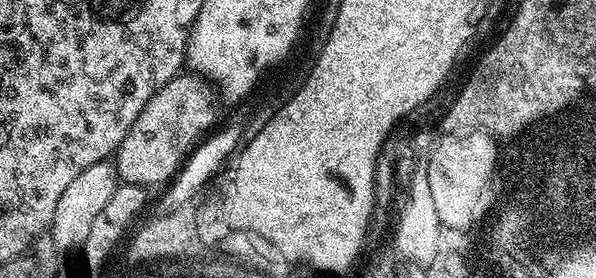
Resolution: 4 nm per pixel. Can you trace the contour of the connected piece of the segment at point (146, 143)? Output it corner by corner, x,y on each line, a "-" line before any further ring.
177,74
152,95
142,114
134,118
134,126
130,126
126,138
122,138
114,153
114,163
117,177
123,183
137,184
145,190
151,189
151,184
167,185
183,167
201,137
213,131
212,123
216,120
213,93
201,77
184,75

